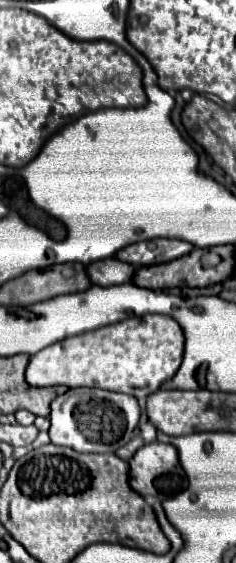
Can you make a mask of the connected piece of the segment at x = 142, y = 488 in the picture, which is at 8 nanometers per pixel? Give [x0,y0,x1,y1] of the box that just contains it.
[129,442,187,500]

